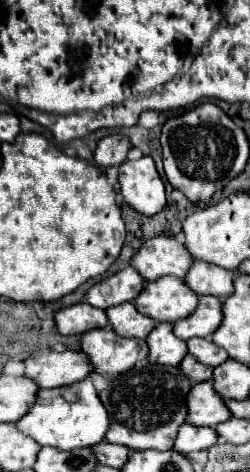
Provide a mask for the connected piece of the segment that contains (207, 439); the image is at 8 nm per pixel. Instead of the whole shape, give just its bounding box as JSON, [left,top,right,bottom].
[175,423,219,453]

